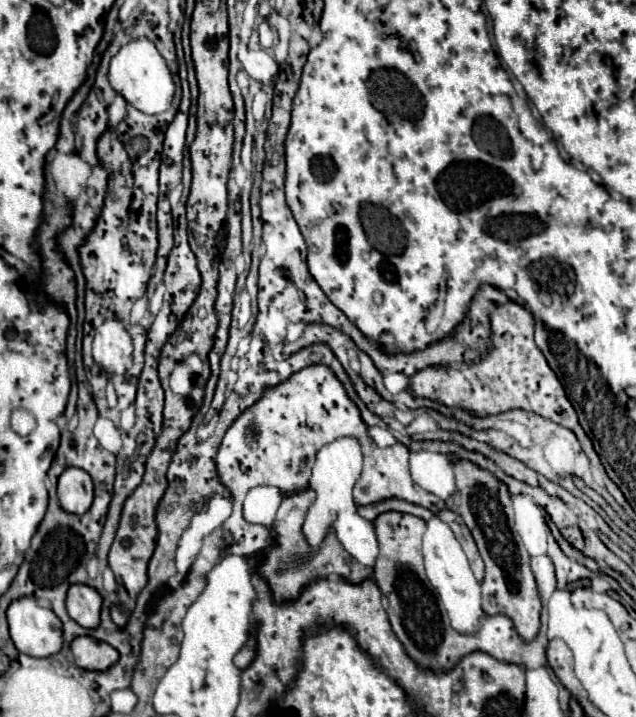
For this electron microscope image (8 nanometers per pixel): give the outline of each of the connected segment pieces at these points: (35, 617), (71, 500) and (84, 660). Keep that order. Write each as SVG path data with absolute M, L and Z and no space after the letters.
M23 596L21 600L13 600L9 604L7 624L9 624L9 634L11 634L15 648L27 656L45 658L45 656L53 656L61 650L61 620L57 620L57 616L51 608L39 606L33 596Z
M67 468L59 476L57 496L61 508L71 514L85 514L93 504L93 482L91 476L81 468Z
M77 636L71 644L71 652L75 664L83 670L107 670L119 660L119 652L113 646L89 636Z

